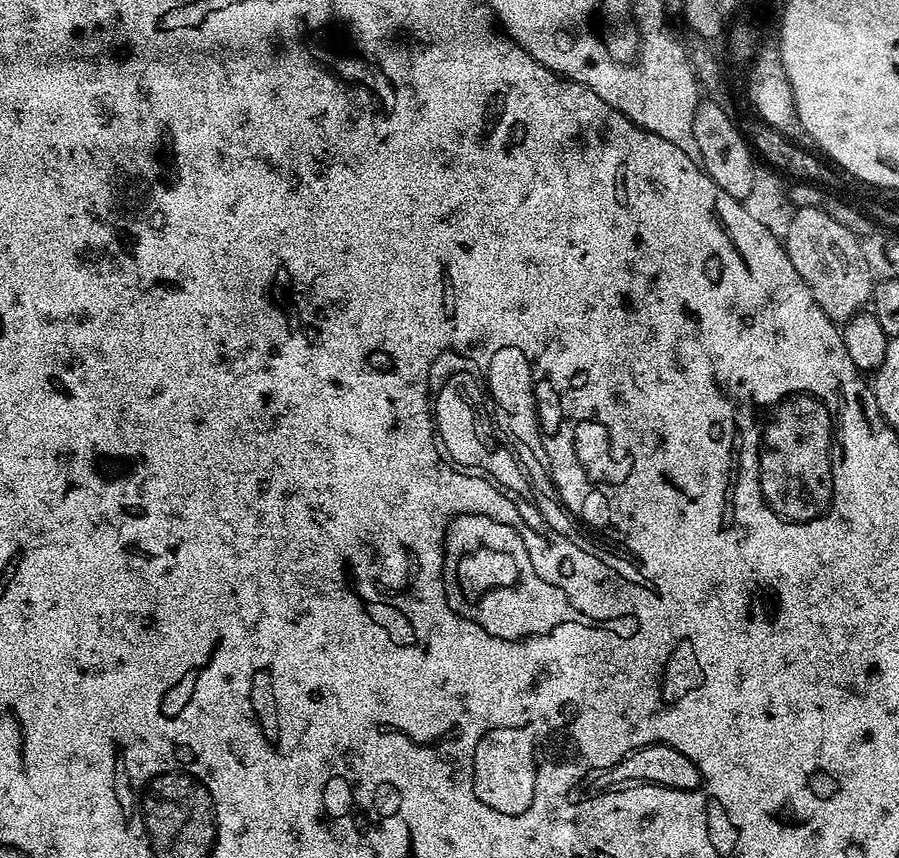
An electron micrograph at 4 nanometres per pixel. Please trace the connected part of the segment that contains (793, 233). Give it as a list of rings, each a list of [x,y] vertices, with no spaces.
[[[797,207],[789,229],[782,237],[782,243],[794,270],[802,274],[802,282],[810,286],[814,302],[837,322],[855,316],[872,299],[872,268],[864,257],[861,237],[856,236],[841,222],[836,221],[820,208]]]

